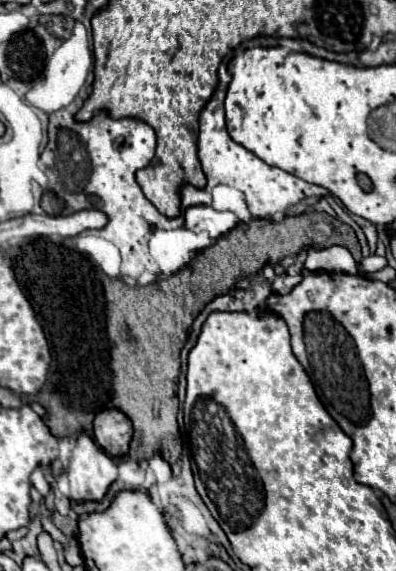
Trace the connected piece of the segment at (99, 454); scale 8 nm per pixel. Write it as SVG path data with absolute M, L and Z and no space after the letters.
M82 430L76 438L66 476L70 480L72 500L102 500L108 486L118 478L118 468L116 460L106 454L86 430Z

